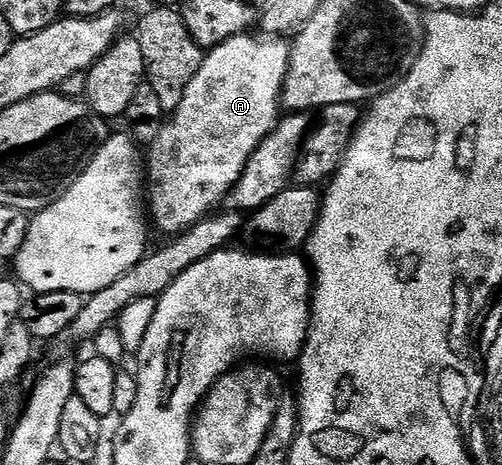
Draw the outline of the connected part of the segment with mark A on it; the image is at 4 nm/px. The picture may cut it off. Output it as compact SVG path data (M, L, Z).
M244 34L229 38L204 55L193 82L181 98L181 106L170 113L163 129L149 146L145 156L145 192L149 197L149 216L163 232L178 234L192 228L204 216L216 211L215 203L230 192L239 175L245 170L253 150L277 127L281 119L283 83L291 50L283 38L264 38L262 35Z

